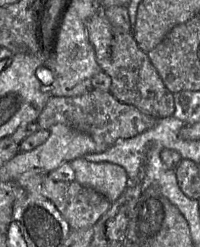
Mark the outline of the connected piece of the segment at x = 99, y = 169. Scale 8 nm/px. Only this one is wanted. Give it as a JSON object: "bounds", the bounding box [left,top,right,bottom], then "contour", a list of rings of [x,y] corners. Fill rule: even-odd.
{"bounds":[70,157,129,202],"contour":[[[83,157],[70,162],[75,181],[103,195],[114,202],[129,185],[129,178],[123,167],[111,162],[91,162]]]}

